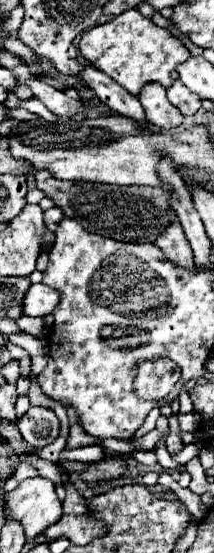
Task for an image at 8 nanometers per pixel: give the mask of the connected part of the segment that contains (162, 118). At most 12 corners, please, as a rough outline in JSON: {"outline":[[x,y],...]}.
{"outline":[[145,86],[139,102],[149,122],[163,132],[181,126],[183,116],[165,88]]}

